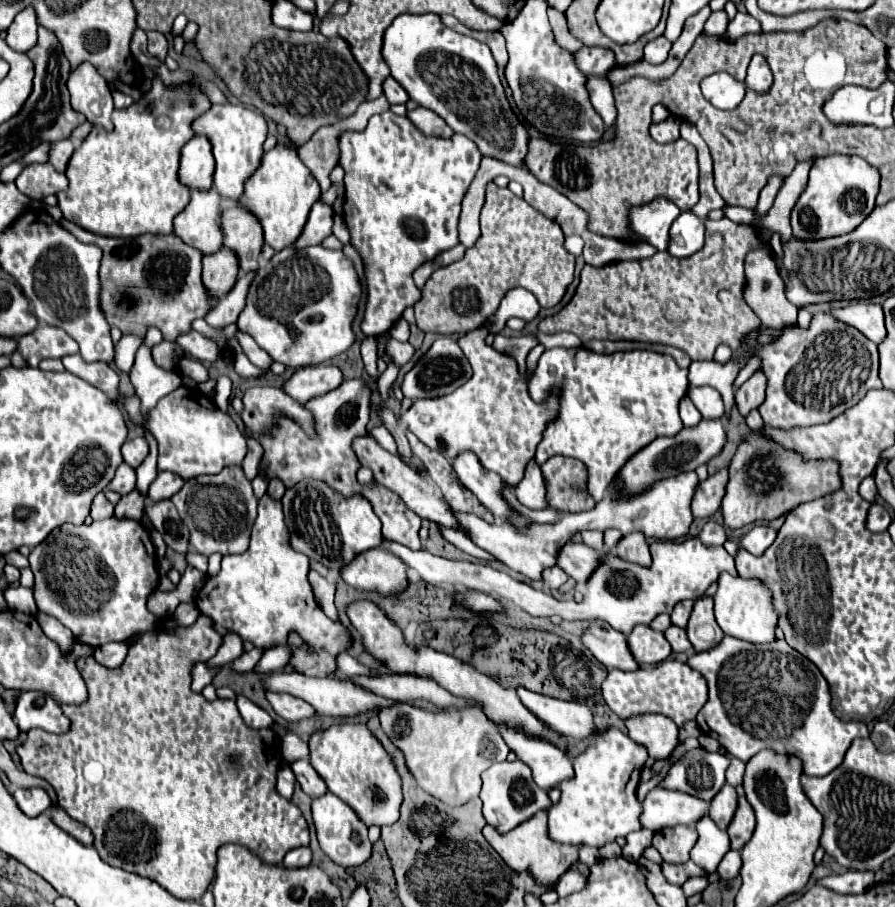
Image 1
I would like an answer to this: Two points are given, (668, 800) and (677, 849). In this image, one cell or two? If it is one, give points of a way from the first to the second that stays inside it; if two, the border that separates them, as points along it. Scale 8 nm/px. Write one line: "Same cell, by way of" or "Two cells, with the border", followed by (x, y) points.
Two cells, with the border (654, 833), (661, 831), (662, 829), (668, 827), (675, 827), (681, 824), (694, 825)

